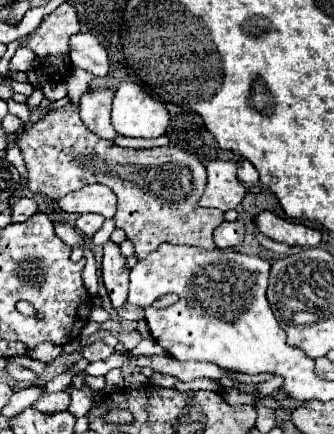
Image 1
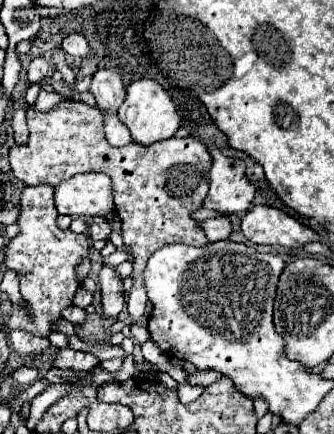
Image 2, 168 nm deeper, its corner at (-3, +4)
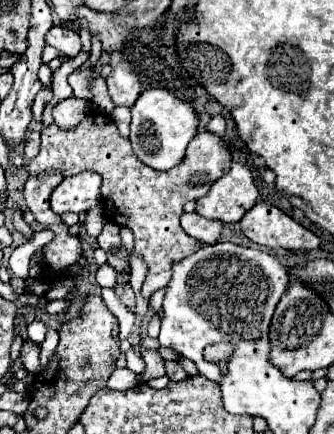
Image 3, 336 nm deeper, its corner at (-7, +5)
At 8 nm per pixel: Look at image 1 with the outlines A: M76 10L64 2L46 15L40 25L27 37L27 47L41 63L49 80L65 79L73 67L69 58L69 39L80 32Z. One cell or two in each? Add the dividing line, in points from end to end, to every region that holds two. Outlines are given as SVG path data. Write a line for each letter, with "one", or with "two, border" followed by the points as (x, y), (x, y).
A: one

